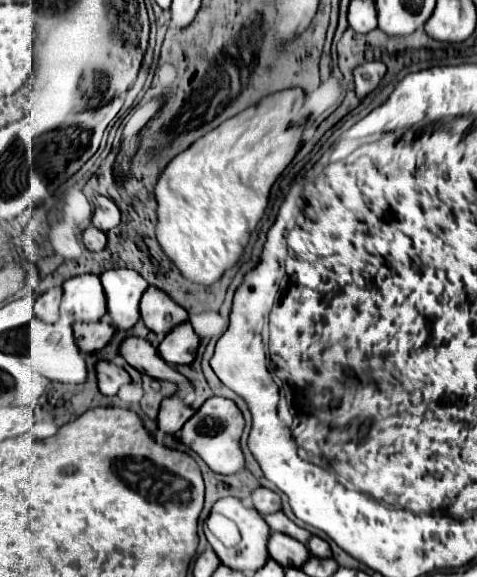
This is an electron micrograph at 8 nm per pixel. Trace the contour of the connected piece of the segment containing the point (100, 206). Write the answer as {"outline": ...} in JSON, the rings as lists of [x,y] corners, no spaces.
{"outline":[[[102,194],[94,196],[94,208],[96,210],[94,210],[94,216],[92,216],[92,224],[96,228],[108,232],[110,228],[120,224],[120,210],[110,198],[106,198]]]}

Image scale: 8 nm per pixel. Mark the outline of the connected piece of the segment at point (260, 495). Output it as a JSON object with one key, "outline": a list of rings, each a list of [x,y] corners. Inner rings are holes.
{"outline":[[[256,488],[252,492],[252,506],[264,516],[280,510],[280,496],[268,488]]]}

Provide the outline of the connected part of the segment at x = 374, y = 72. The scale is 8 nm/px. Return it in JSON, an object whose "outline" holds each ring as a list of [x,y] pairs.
{"outline":[[[364,62],[358,68],[354,68],[354,90],[358,98],[364,98],[368,92],[372,92],[382,76],[386,74],[384,62]]]}

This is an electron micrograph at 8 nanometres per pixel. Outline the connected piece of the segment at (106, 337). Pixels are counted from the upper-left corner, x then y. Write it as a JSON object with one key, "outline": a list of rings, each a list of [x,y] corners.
{"outline":[[[90,322],[90,324],[76,324],[74,326],[76,344],[84,354],[94,354],[110,344],[114,330],[108,322]]]}

